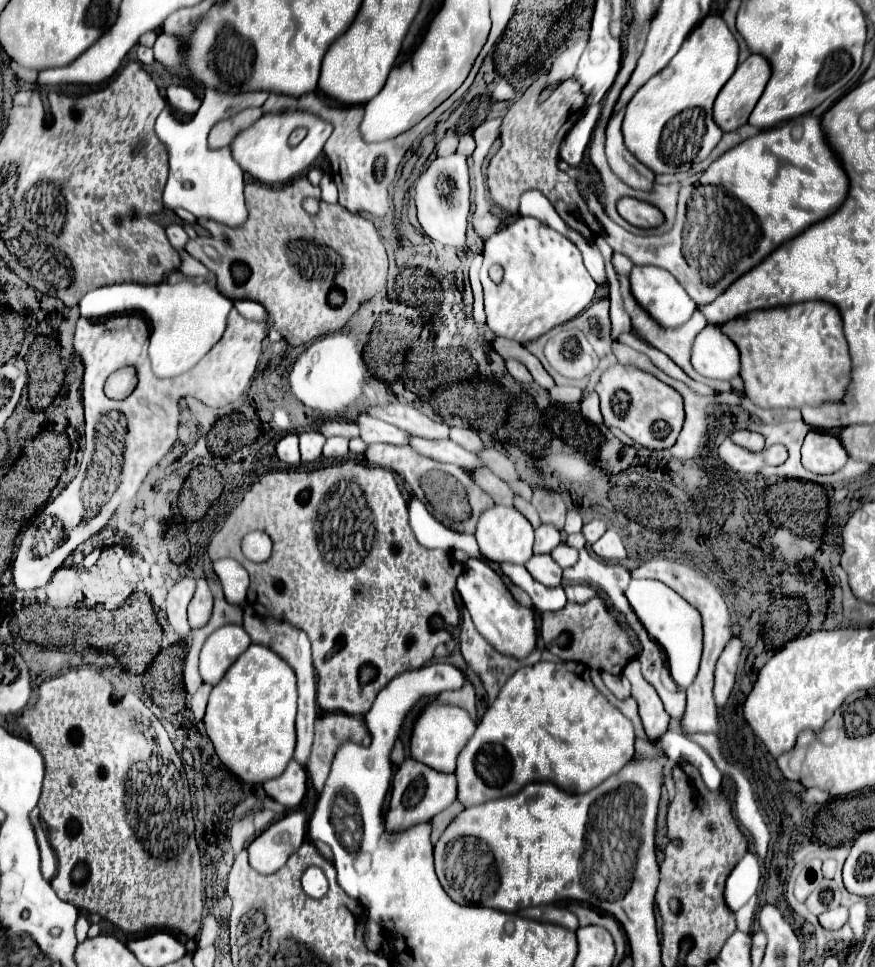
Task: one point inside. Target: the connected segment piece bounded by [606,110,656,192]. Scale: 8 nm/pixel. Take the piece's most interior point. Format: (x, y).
(624, 165)

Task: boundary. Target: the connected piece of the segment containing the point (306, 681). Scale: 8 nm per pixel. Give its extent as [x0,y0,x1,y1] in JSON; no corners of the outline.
[244,608,316,766]

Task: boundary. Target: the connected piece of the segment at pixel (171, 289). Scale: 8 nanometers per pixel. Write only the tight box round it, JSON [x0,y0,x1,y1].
[96,280,232,378]

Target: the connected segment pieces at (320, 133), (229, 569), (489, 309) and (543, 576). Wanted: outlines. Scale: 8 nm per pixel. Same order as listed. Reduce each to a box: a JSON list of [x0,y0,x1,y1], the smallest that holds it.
[[230,112,332,186],[214,558,248,604],[480,216,596,344],[526,554,562,586]]

